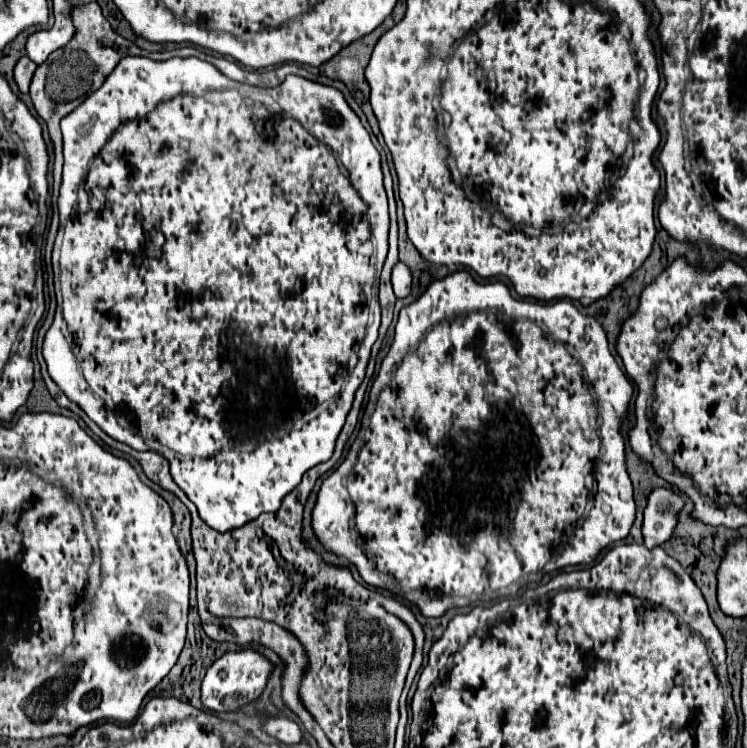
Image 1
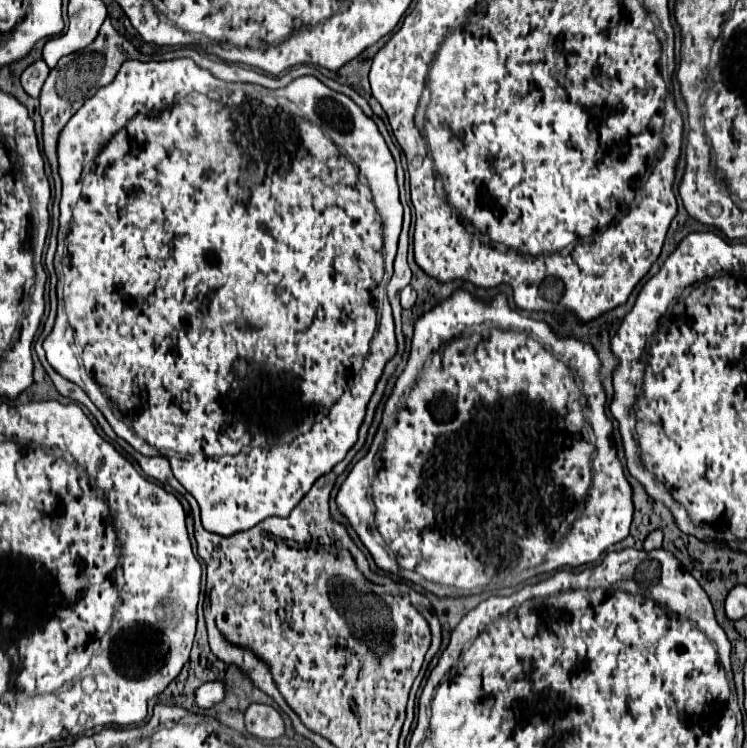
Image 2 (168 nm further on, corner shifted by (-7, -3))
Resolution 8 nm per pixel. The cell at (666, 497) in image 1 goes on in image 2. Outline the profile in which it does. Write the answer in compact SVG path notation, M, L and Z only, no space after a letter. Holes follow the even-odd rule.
M660 530L650 532L650 534L646 536L646 540L644 540L644 550L650 552L650 550L656 550L656 548L660 548L660 546L662 546L662 532L660 532Z

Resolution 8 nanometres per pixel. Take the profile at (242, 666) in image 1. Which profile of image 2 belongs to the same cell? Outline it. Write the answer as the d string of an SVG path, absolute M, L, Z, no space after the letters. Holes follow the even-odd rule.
M206 682L194 692L194 702L198 708L212 708L216 702L224 698L224 684L222 682Z

